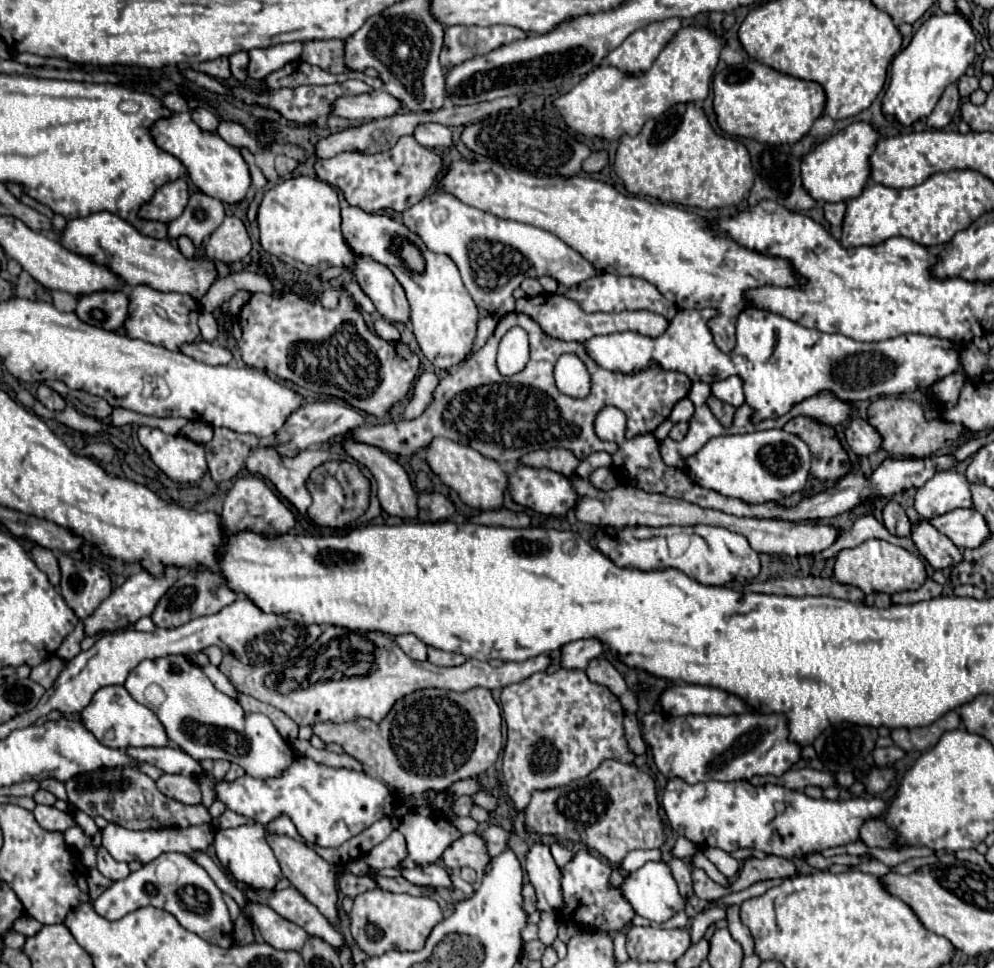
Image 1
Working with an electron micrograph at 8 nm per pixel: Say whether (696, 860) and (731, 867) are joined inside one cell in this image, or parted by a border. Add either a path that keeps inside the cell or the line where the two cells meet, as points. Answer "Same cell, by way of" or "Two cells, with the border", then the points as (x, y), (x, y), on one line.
Two cells, with the border (702, 850), (705, 857), (730, 880)

